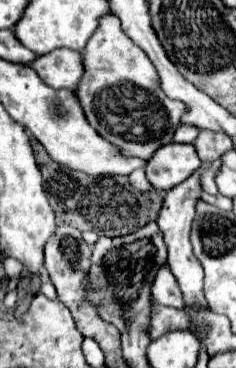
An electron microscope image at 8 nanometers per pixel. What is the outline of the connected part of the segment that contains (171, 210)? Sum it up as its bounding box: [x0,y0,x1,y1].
[158,164,206,306]

